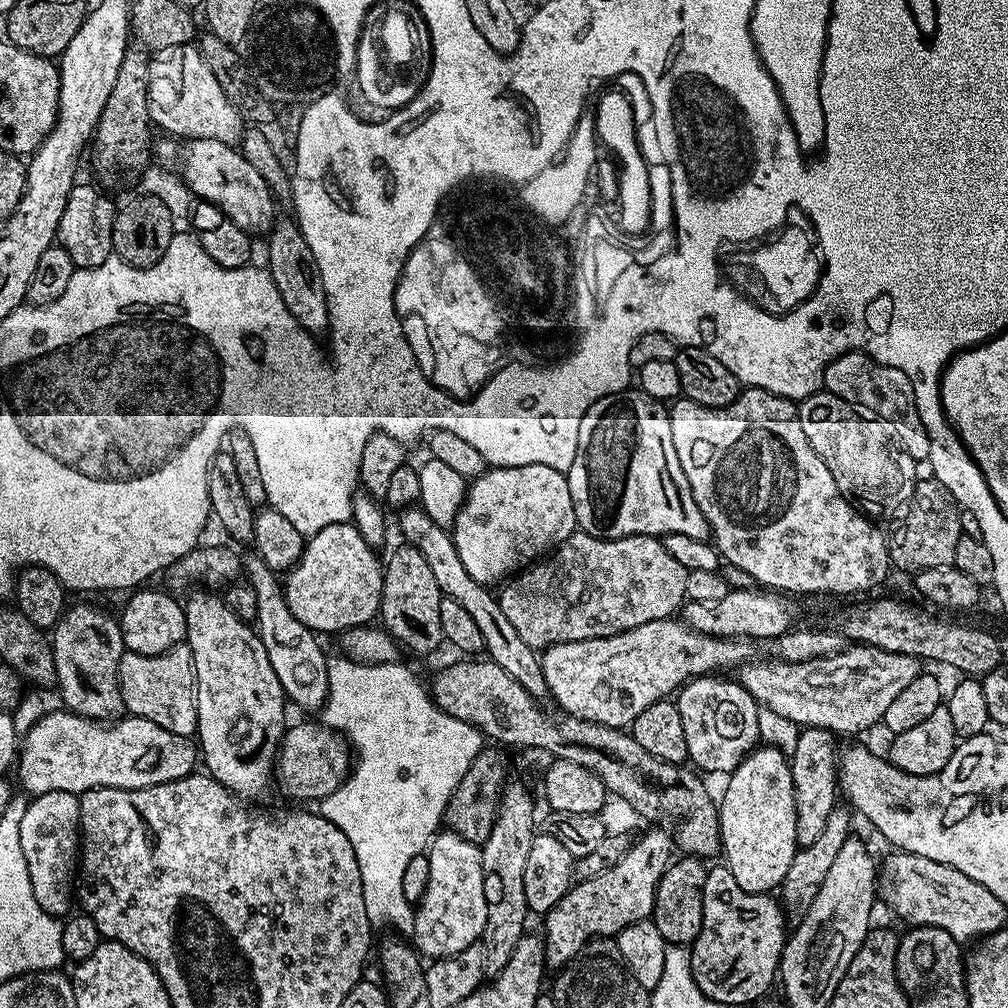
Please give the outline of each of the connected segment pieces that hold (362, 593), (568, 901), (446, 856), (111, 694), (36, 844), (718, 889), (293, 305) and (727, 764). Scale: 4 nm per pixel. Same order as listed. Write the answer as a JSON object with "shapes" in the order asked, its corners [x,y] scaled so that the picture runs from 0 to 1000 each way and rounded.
{"shapes":[[[[348,518],[328,520],[309,529],[302,549],[280,579],[288,609],[314,629],[336,629],[344,623],[368,620],[377,610],[381,576],[381,560],[373,553],[373,548]]],[[[655,819],[644,820],[647,822],[636,833],[632,832],[612,857],[605,859],[600,865],[589,871],[568,876],[567,880],[563,882],[563,886],[558,891],[558,895],[554,895],[554,899],[547,901],[539,910],[540,955],[545,961],[559,960],[576,940],[580,940],[584,933],[610,930],[611,926],[616,925],[621,919],[646,910],[653,875],[669,852],[668,830],[664,826],[662,829],[657,822],[651,820]]],[[[438,824],[424,846],[427,871],[422,887],[411,901],[411,919],[407,929],[422,949],[449,948],[473,936],[482,919],[482,887],[477,838],[462,835],[453,825]]],[[[75,599],[72,603],[70,600],[51,624],[50,634],[63,701],[100,716],[123,713],[125,703],[119,684],[119,655],[125,644],[118,614],[98,607],[91,599]]],[[[50,784],[41,790],[32,790],[27,799],[26,808],[22,808],[20,826],[22,847],[26,847],[26,863],[30,863],[30,879],[34,883],[34,891],[38,891],[38,899],[42,899],[42,903],[46,903],[51,909],[60,911],[63,909],[63,905],[73,897],[73,874],[77,869],[77,850],[81,836],[79,792],[74,786]]],[[[709,859],[703,860],[702,870],[700,871],[698,898],[696,899],[696,923],[692,927],[690,934],[685,938],[687,946],[687,969],[688,970],[688,974],[692,974],[692,982],[696,982],[696,986],[700,986],[700,990],[712,994],[715,998],[722,998],[722,996],[746,996],[753,988],[761,986],[762,979],[764,979],[765,976],[769,977],[771,975],[774,948],[778,945],[778,934],[780,932],[780,921],[778,925],[780,906],[769,888],[736,883],[736,879],[732,879],[732,874],[728,872],[728,867],[724,867],[721,859],[713,860],[714,861],[709,861]]],[[[275,217],[270,229],[265,231],[264,238],[266,238],[264,265],[280,300],[284,300],[284,308],[288,308],[288,312],[303,329],[314,331],[313,329],[319,328],[320,325],[322,328],[327,321],[323,288],[312,252],[300,232],[297,221],[293,217]]],[[[699,669],[683,676],[674,684],[669,697],[673,708],[677,708],[683,754],[695,767],[724,768],[755,737],[752,699],[750,693],[729,674],[713,675],[712,672],[710,669]]]]}

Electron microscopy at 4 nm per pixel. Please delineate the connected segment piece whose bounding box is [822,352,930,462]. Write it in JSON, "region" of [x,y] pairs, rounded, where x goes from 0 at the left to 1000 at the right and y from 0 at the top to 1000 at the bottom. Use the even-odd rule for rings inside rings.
{"region":[[[840,349],[822,359],[815,381],[823,391],[835,395],[840,401],[852,403],[868,416],[876,417],[885,426],[885,434],[893,441],[893,445],[903,450],[905,456],[920,457],[923,450],[921,421],[909,406],[911,398],[907,391],[907,383],[903,375],[895,371],[895,367],[873,361],[858,349]]]}

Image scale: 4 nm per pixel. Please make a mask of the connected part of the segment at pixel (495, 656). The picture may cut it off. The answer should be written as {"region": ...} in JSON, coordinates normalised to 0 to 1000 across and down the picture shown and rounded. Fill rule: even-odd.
{"region":[[[418,502],[402,504],[396,512],[400,535],[410,540],[415,550],[419,550],[419,554],[423,554],[427,566],[431,568],[431,573],[435,576],[438,588],[457,598],[465,606],[466,613],[473,618],[474,625],[478,628],[481,650],[502,665],[528,691],[535,694],[543,693],[546,688],[541,667],[538,665],[537,652],[531,644],[522,640],[522,637],[515,632],[514,625],[510,624],[510,621],[503,615],[502,609],[499,608],[493,590],[483,580],[472,577],[463,568],[454,553],[447,529],[438,522],[435,522]]]}

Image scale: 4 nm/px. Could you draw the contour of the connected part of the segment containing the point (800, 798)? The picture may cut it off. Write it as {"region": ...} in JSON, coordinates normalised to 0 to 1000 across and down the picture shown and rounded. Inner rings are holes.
{"region":[[[795,722],[792,740],[784,747],[788,798],[790,800],[790,836],[795,841],[804,839],[813,830],[823,812],[823,804],[831,796],[831,741],[830,731],[822,722]]]}

